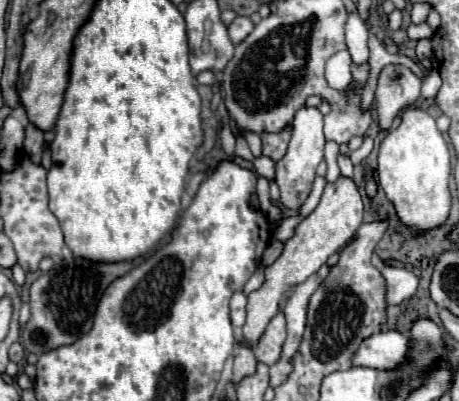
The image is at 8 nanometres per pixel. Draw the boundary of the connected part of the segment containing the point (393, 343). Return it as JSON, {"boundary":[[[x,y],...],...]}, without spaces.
{"boundary":[[[381,330],[365,338],[353,354],[353,366],[369,366],[377,370],[395,368],[405,360],[409,340],[397,330]]]}

